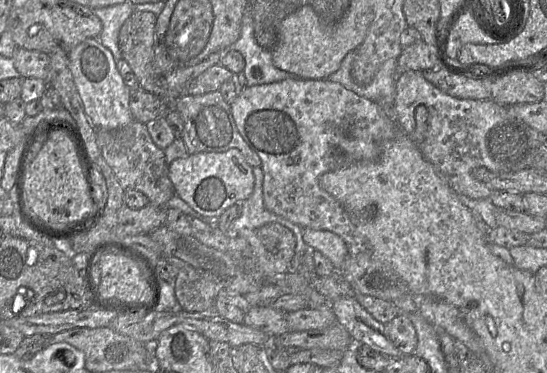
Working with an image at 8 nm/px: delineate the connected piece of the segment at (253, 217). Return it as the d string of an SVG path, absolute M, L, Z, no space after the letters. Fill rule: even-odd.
M261 167L252 169L255 183L252 194L241 203L241 215L235 219L225 233L227 236L240 236L243 230L252 230L269 223L279 223L290 229L296 238L295 255L300 255L308 248L303 239L303 229L297 224L268 211L264 206L263 179Z

